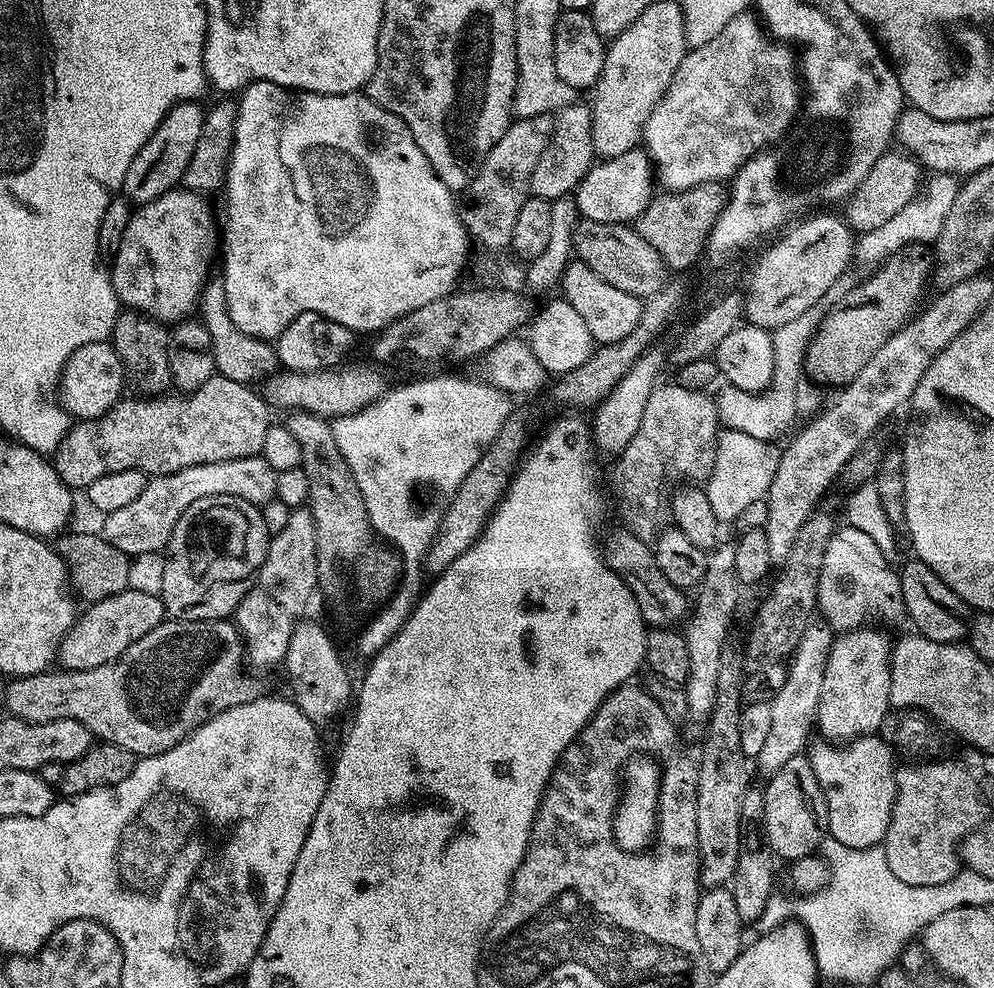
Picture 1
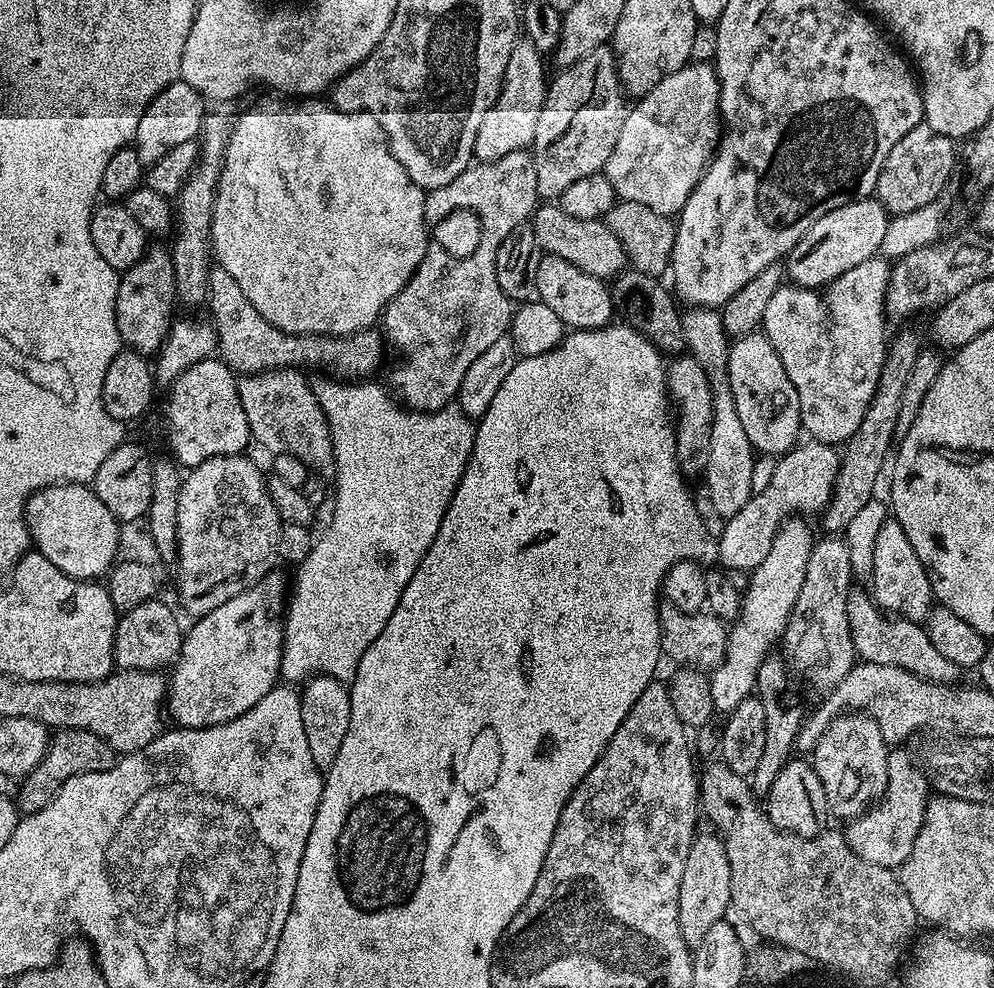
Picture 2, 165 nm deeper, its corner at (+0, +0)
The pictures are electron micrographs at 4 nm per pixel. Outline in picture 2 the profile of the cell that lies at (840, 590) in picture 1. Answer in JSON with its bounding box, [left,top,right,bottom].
[848,590,962,685]

